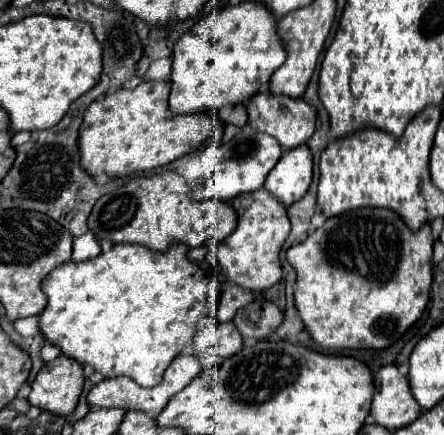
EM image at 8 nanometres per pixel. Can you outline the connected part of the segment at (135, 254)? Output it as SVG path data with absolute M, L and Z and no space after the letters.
M115 244L109 252L95 256L93 260L85 260L85 262L67 262L57 266L49 276L45 276L41 288L49 298L47 308L41 312L41 322L39 328L45 334L47 340L51 340L55 346L61 348L61 352L73 360L77 360L83 366L93 366L97 372L103 372L107 378L115 378L115 376L129 376L133 378L137 384L141 386L157 386L163 380L163 372L167 370L167 366L173 362L173 358L177 354L181 354L183 348L187 348L193 342L195 330L197 330L197 322L201 320L203 314L209 314L209 278L205 274L205 270L201 266L197 266L193 260L187 258L189 246L185 244L171 244L165 252L155 252L151 248L145 248L141 244Z

